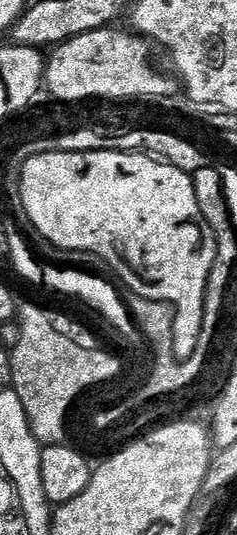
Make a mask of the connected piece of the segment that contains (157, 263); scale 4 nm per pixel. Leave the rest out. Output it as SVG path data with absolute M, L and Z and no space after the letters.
M101 149L95 153L44 153L29 159L23 166L22 199L27 222L34 224L33 232L44 241L50 241L59 249L76 252L91 252L106 265L112 266L114 276L131 293L144 299L176 303L187 309L194 317L202 310L204 291L208 287L208 279L212 275L212 267L216 259L216 243L204 215L200 215L200 203L196 203L194 178L189 173L180 171L175 165L166 164L165 160L155 159L142 151L123 153L116 149Z

